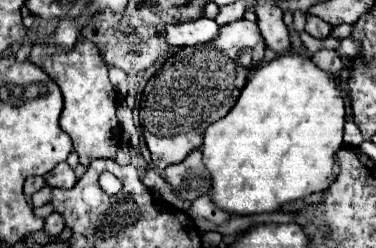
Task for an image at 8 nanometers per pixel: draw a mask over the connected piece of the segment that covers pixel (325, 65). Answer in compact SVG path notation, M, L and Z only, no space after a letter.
M320 50L312 56L312 60L316 62L316 66L320 66L320 70L328 72L328 74L340 74L342 72L342 60L336 56L334 50Z

